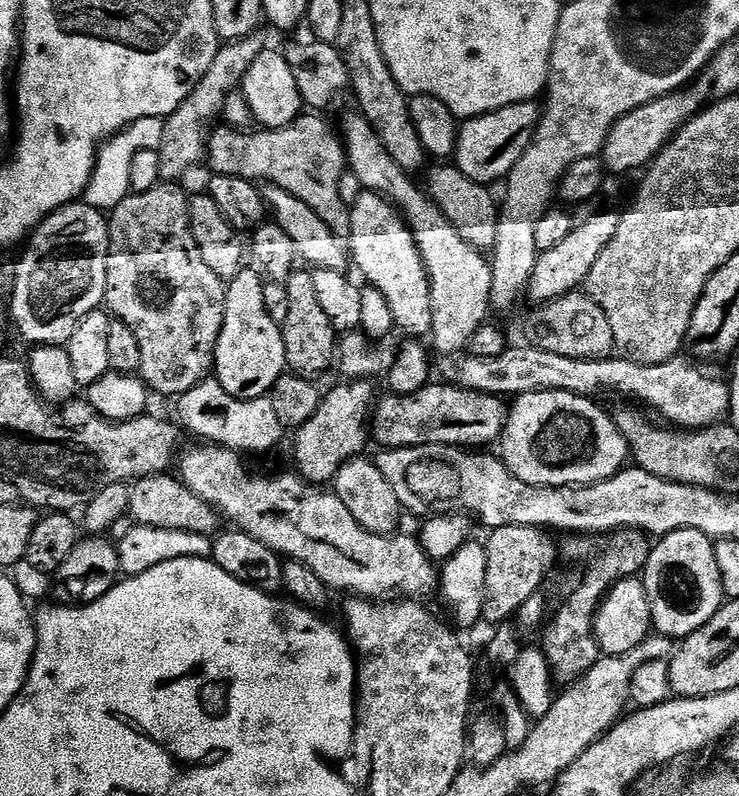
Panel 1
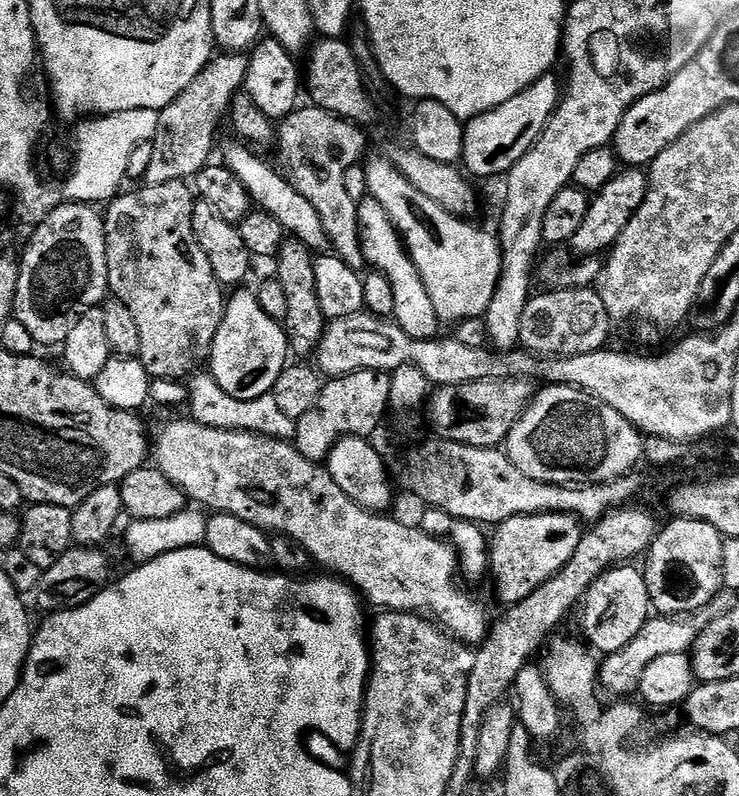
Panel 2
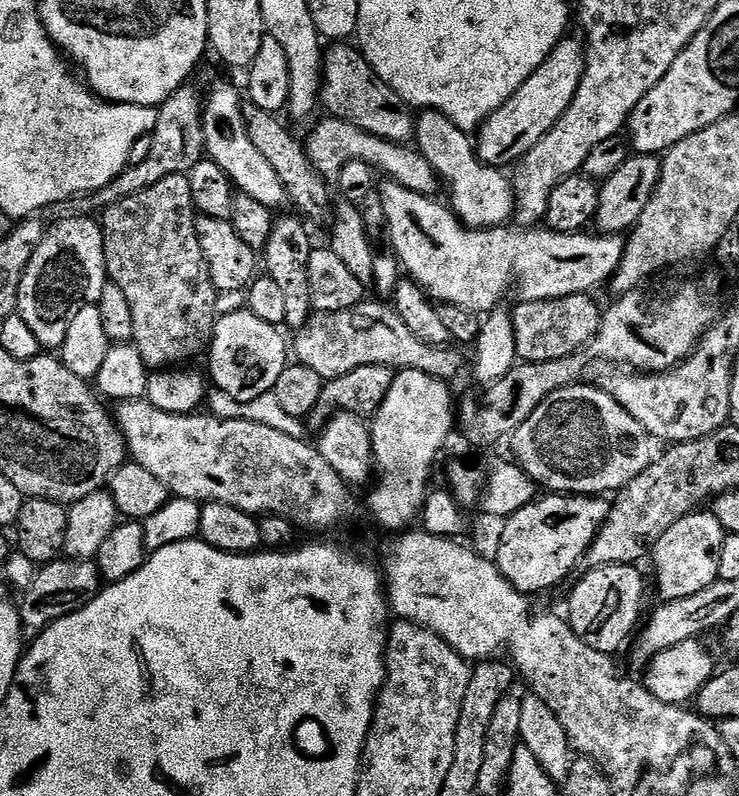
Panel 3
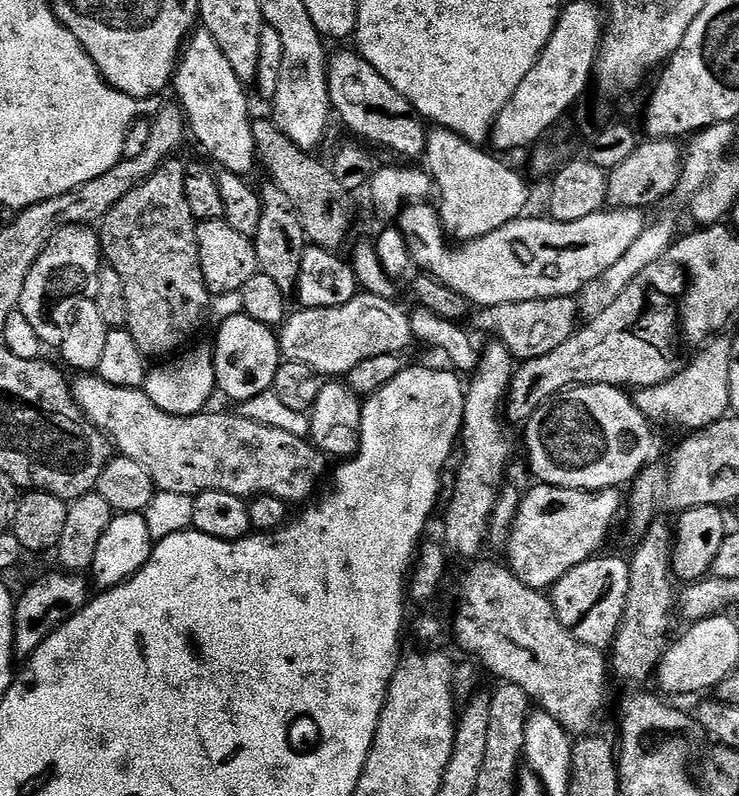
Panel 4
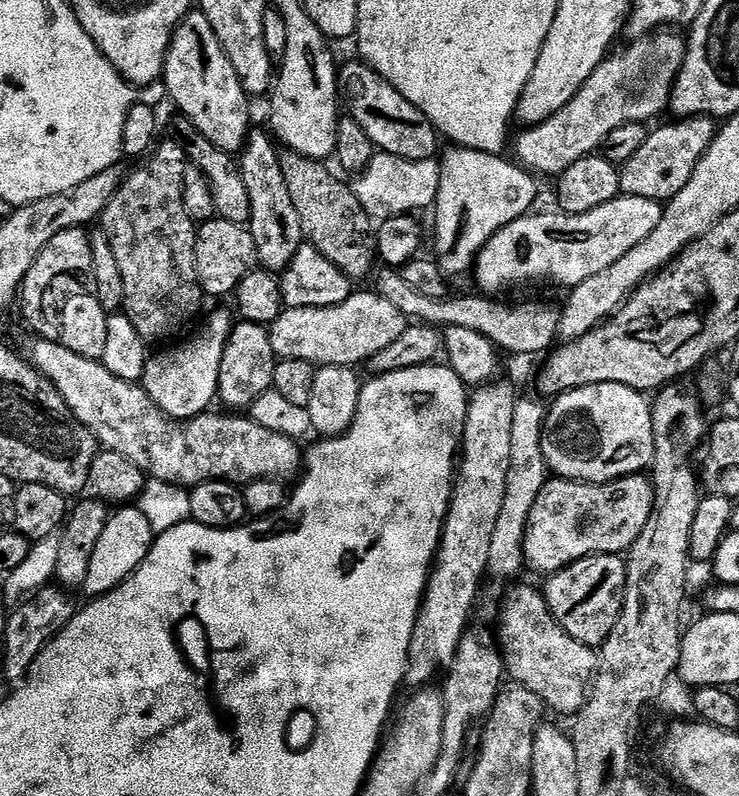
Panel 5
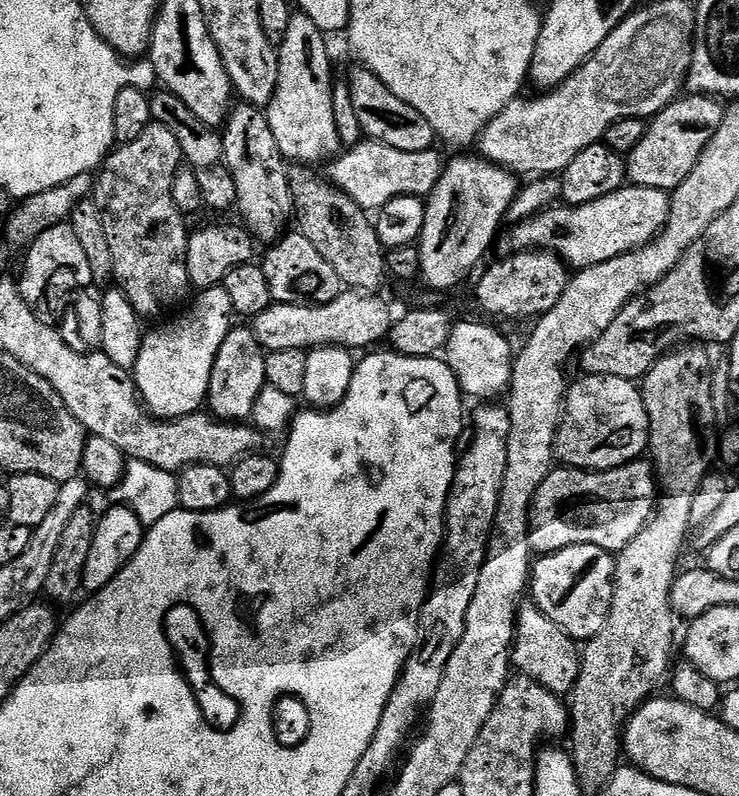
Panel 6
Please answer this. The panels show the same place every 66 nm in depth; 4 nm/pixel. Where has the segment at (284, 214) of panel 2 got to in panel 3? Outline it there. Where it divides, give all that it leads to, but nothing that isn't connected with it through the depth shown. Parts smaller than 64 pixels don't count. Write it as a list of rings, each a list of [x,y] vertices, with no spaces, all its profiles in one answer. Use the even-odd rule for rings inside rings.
[[[216,84],[212,93],[206,96],[206,103],[202,108],[204,122],[204,150],[207,159],[218,162],[222,170],[226,170],[232,179],[232,187],[239,195],[255,198],[262,202],[262,206],[273,210],[280,210],[283,204],[289,203],[288,192],[282,186],[278,174],[274,174],[274,166],[262,158],[262,153],[250,142],[250,134],[246,130],[244,121],[244,104],[242,92],[232,84]]]

